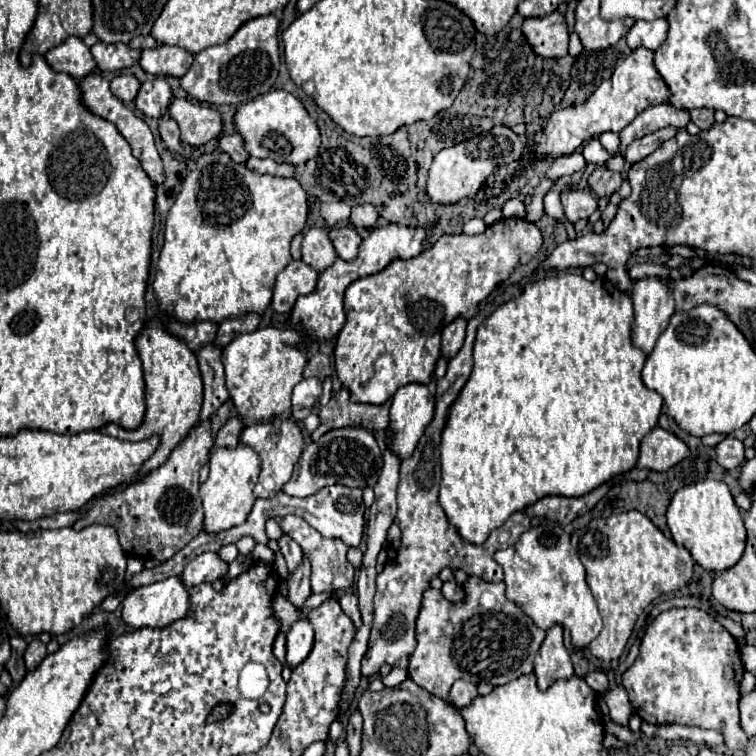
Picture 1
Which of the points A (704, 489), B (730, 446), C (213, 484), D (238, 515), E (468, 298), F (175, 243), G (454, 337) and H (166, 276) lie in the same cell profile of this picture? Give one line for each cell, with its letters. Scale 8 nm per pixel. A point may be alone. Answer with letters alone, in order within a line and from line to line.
A
B
C D
E
F H
G

